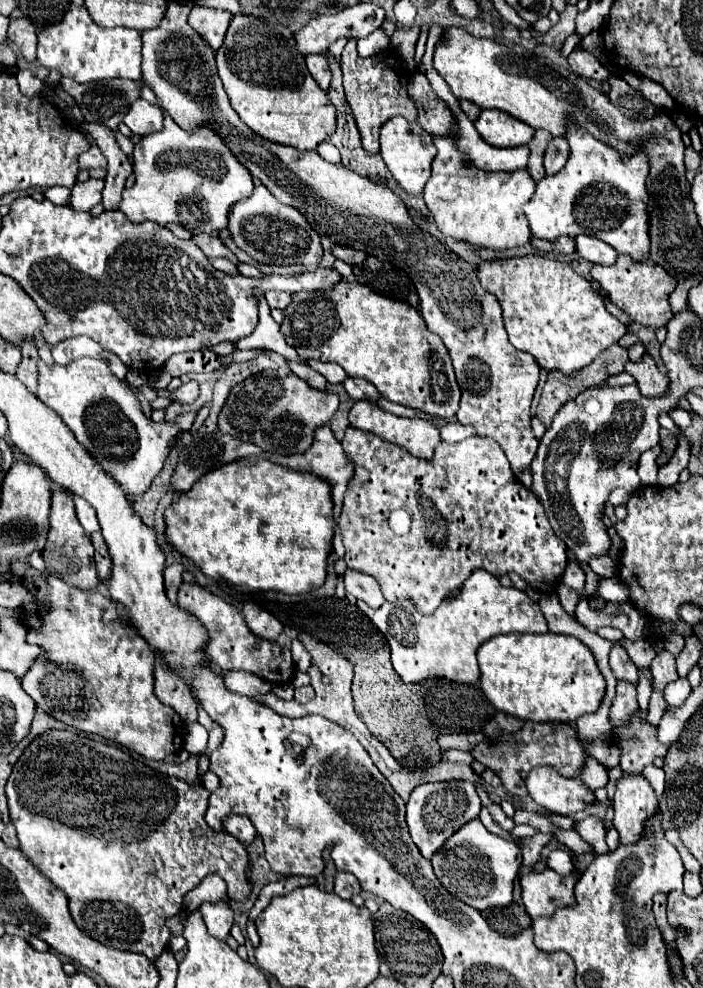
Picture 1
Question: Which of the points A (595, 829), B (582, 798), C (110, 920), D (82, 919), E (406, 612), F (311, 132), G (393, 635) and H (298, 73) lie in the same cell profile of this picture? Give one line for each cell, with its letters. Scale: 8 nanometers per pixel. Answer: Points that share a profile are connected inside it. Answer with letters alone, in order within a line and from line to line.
A
B
C D
E G
F H

